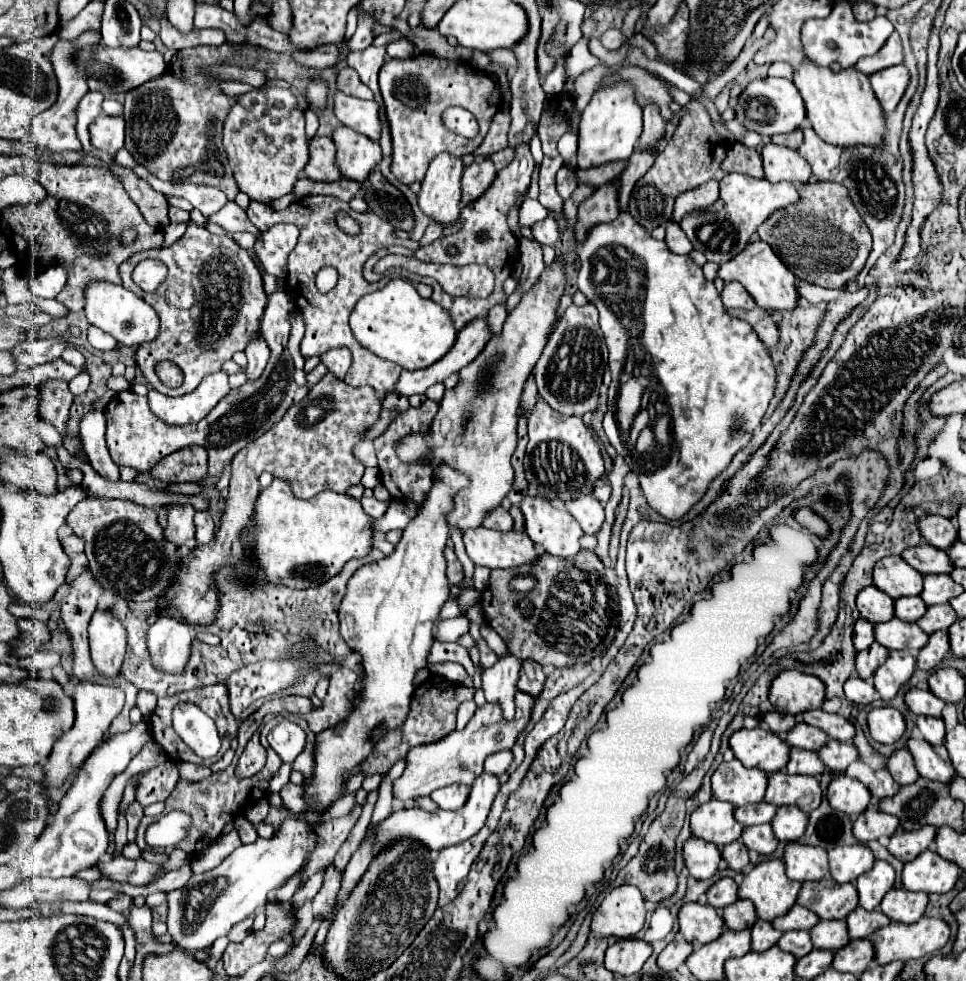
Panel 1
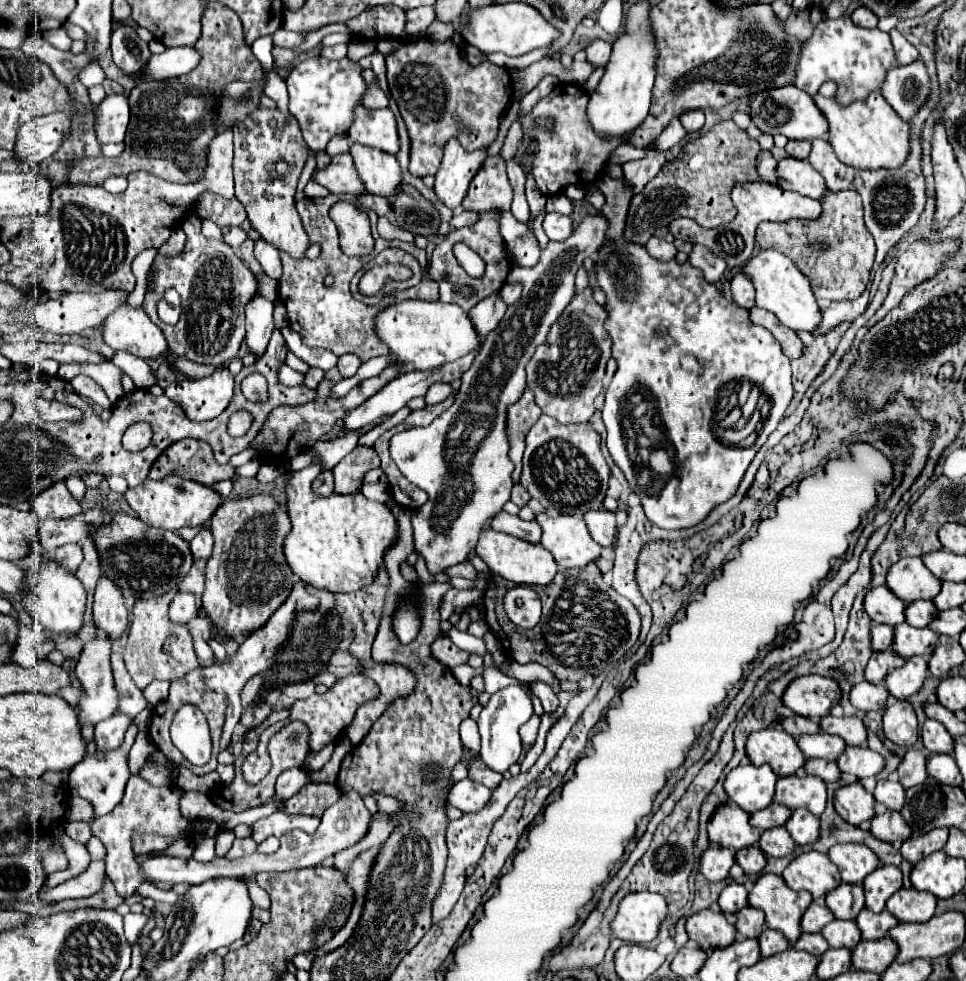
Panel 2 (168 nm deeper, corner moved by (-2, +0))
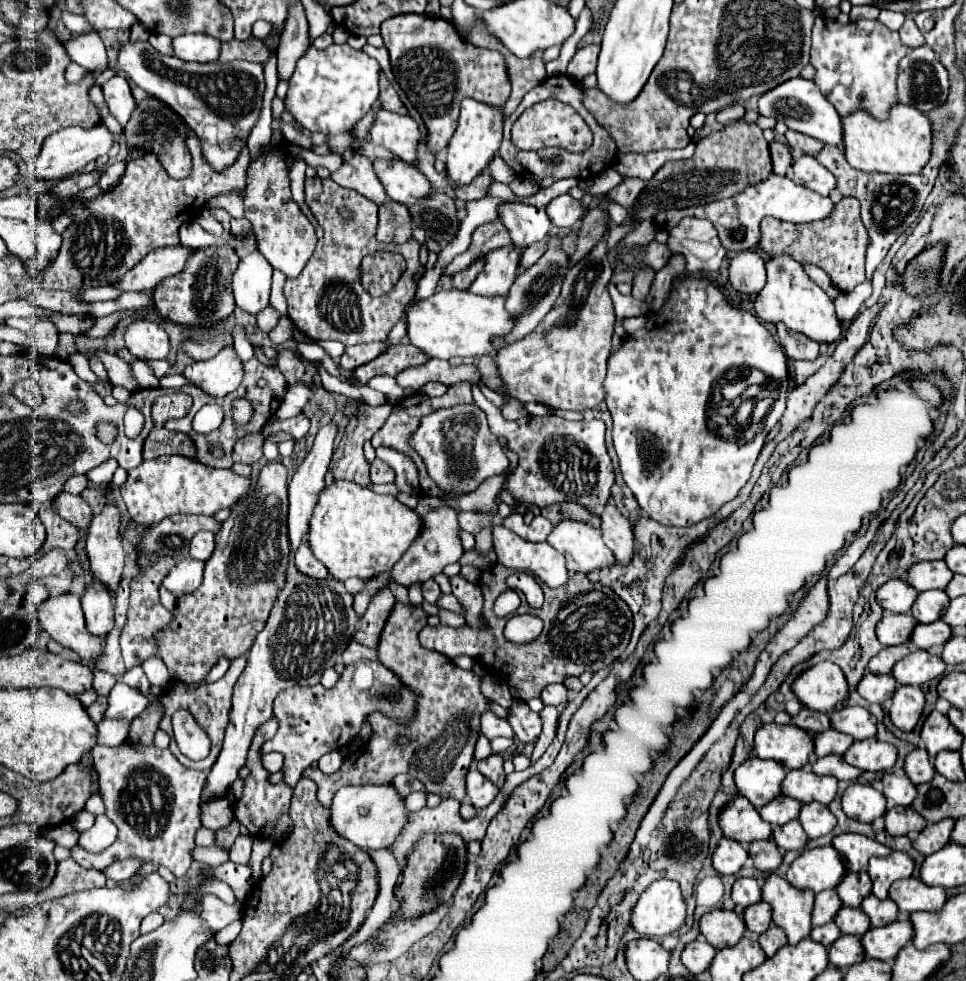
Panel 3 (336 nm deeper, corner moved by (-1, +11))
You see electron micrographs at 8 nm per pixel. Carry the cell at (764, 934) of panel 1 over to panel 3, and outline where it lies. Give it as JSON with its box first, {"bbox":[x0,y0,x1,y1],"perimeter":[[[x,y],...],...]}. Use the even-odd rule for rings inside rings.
{"bbox":[760,925,788,957],"perimeter":[[[772,925],[766,933],[760,935],[760,945],[762,945],[766,957],[772,957],[780,947],[788,945],[788,939],[786,939],[786,933],[780,927]]]}

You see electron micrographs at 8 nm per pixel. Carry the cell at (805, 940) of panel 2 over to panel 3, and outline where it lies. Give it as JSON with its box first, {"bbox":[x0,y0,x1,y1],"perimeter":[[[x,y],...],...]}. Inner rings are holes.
{"bbox":[810,923,842,947],"perimeter":[[[826,923],[822,927],[814,927],[812,933],[810,933],[810,939],[818,941],[818,943],[822,943],[826,947],[830,947],[838,937],[842,937],[842,931],[834,923]]]}

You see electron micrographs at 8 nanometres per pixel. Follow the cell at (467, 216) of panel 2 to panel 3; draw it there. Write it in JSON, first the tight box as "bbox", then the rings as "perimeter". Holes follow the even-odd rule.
{"bbox":[500,203,552,247],"perimeter":[[[506,203],[500,207],[500,221],[510,231],[510,237],[520,247],[530,247],[532,243],[546,237],[552,223],[544,209],[536,209],[526,203]]]}

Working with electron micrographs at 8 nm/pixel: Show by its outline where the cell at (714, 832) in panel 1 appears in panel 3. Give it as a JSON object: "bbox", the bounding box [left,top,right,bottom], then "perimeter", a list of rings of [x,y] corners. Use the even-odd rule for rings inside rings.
{"bbox":[720,795,772,845],"perimeter":[[[740,795],[734,797],[722,811],[720,827],[728,839],[734,839],[742,845],[772,837],[772,825],[762,821],[754,805],[750,805],[750,801],[742,799]]]}

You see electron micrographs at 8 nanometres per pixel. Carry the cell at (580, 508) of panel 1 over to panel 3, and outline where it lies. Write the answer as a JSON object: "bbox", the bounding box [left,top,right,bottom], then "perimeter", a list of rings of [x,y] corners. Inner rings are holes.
{"bbox":[600,505,634,565],"perimeter":[[[606,505],[606,511],[600,515],[600,519],[602,519],[600,531],[604,543],[622,565],[628,565],[634,555],[632,523],[626,517],[622,517],[612,505]]]}

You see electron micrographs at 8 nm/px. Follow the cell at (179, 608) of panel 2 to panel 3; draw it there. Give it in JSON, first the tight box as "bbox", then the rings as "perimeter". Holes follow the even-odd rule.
{"bbox":[162,559,204,597],"perimeter":[[[182,559],[178,561],[162,581],[162,585],[176,597],[194,593],[200,583],[202,583],[202,573],[204,573],[204,561],[194,561],[194,559]]]}

